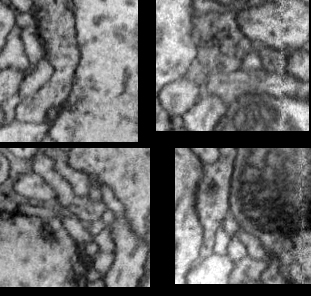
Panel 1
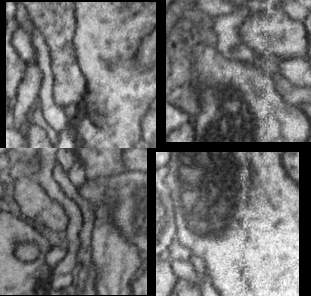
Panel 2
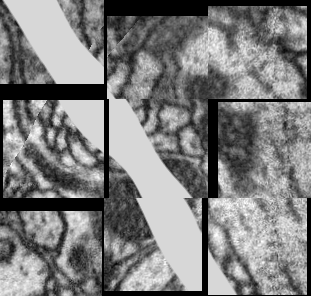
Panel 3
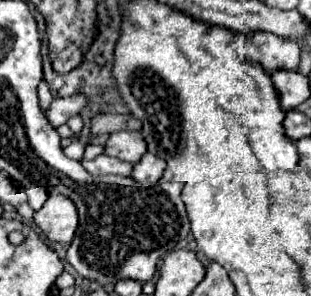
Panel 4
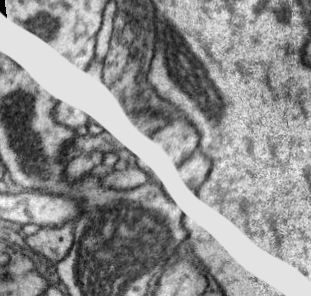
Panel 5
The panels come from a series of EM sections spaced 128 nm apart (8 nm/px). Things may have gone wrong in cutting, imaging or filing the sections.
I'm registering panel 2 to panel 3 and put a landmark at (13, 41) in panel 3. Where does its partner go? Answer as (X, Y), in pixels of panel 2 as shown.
(46, 35)

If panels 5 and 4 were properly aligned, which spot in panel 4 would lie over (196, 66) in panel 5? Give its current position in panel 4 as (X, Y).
(146, 72)

